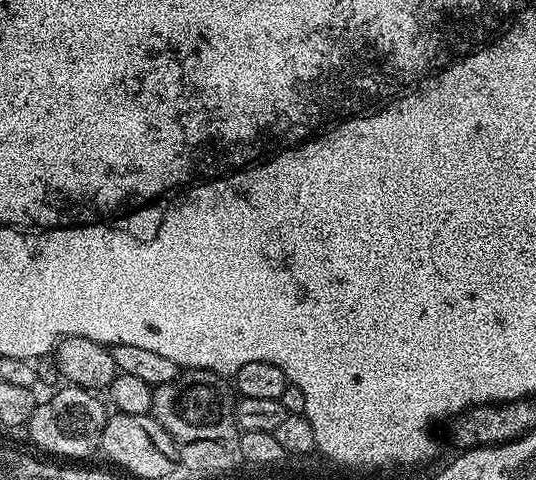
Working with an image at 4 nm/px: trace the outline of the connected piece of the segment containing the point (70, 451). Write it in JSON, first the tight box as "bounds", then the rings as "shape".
{"bounds":[27,385,107,461],"shape":[[[72,385],[62,386],[62,391],[57,391],[49,400],[38,402],[34,407],[31,417],[27,424],[29,430],[29,439],[41,451],[46,451],[49,455],[66,455],[64,457],[69,461],[85,461],[92,451],[98,450],[101,434],[105,428],[107,410],[100,403],[98,396],[94,392],[87,391],[83,387],[74,387]]]}

